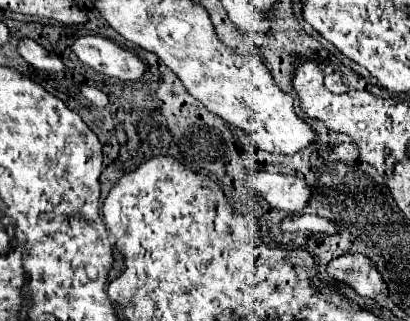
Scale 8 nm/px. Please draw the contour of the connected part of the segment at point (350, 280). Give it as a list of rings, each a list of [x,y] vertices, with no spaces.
[[[342,255],[328,263],[328,275],[336,281],[350,285],[358,295],[384,301],[388,297],[388,287],[382,275],[376,271],[372,261],[364,255]]]

